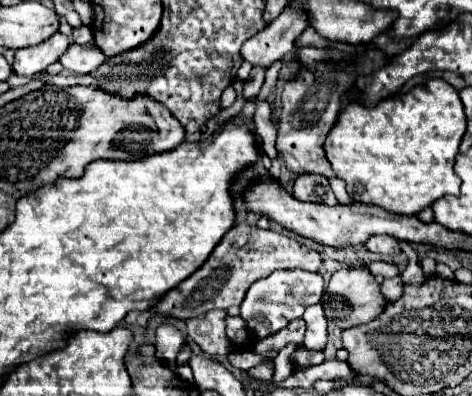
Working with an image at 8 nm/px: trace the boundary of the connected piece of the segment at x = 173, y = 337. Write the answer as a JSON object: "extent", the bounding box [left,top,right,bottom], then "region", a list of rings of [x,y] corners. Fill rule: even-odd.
{"extent":[155,324,187,364],"region":[[[161,324],[159,328],[159,336],[161,338],[157,338],[157,342],[155,342],[155,348],[157,348],[157,352],[155,352],[155,356],[159,358],[159,360],[163,360],[165,364],[173,364],[171,362],[171,358],[175,358],[179,352],[181,352],[181,348],[187,344],[187,340],[185,340],[185,336],[175,328],[175,326],[171,326],[171,324]]]}

